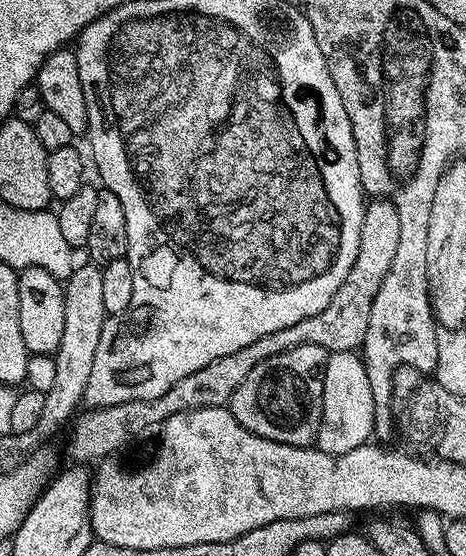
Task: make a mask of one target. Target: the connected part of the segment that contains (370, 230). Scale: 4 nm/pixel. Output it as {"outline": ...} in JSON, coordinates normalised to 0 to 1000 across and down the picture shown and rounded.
{"outline":[[[826,358],[796,360],[773,401],[773,451],[764,451],[764,473],[755,473],[755,487],[747,487],[738,509],[730,509],[721,531],[712,531],[712,545],[704,545],[695,559],[661,574],[644,574],[644,581],[627,581],[627,588],[584,595],[584,603],[567,603],[562,610],[549,610],[549,617],[532,617],[532,624],[498,631],[498,638],[455,646],[446,660],[412,667],[412,674],[386,682],[386,689],[361,696],[361,703],[352,703],[352,710],[335,718],[292,718],[185,739],[176,752],[167,750],[157,759],[159,800],[170,808],[167,822],[176,827],[170,831],[208,833],[232,817],[249,813],[260,800],[273,800],[283,790],[318,775],[318,768],[352,761],[352,754],[380,743],[429,732],[485,728],[498,718],[506,696],[524,689],[524,680],[541,667],[541,660],[567,653],[567,646],[584,646],[584,638],[601,638],[601,631],[618,631],[652,617],[678,617],[695,624],[702,637],[775,629],[781,595],[790,595],[790,567],[798,567],[798,538],[807,538],[807,523],[815,523],[815,509],[824,509],[824,495],[833,495],[833,480],[841,480],[841,466],[856,437],[858,390],[850,387],[850,372]]]}

